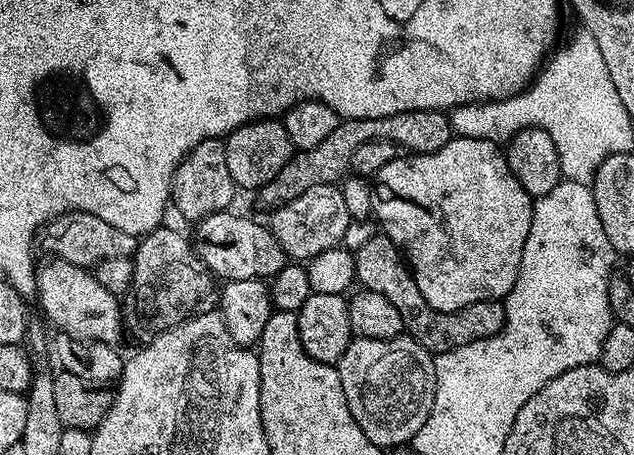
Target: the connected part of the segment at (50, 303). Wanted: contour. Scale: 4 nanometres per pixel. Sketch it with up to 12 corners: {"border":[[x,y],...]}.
{"border":[[37,268],[54,329],[116,345],[122,305],[86,269]]}

